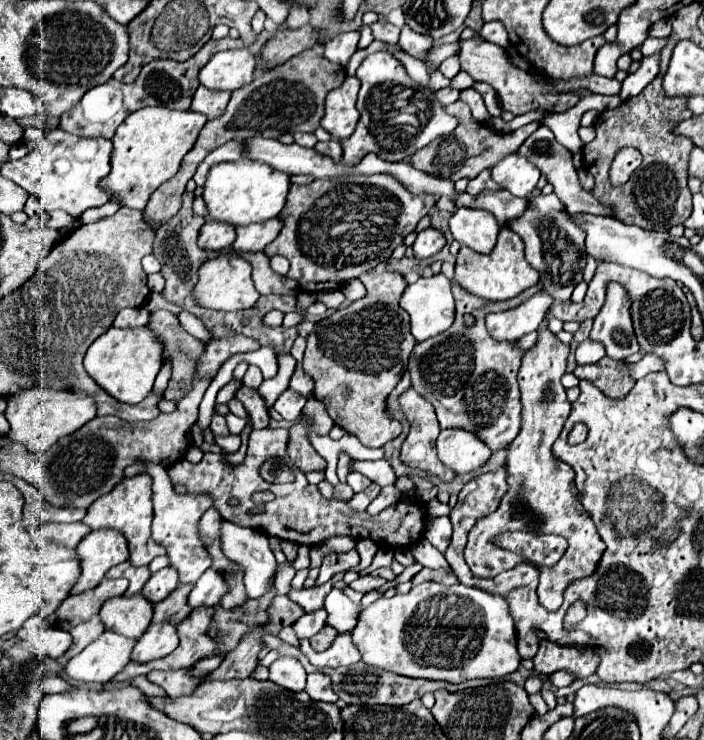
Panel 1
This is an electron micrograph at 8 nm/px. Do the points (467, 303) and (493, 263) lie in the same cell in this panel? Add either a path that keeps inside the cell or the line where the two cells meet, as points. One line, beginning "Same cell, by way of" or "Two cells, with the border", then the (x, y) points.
Two cells, with the border (454, 279), (463, 289), (468, 290), (469, 293), (485, 301), (494, 302), (514, 299), (525, 289), (540, 282)

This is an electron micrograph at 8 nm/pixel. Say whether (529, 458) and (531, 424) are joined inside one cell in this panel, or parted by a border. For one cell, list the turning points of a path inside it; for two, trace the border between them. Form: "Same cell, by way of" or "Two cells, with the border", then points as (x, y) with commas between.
Same cell, by way of (528, 441)

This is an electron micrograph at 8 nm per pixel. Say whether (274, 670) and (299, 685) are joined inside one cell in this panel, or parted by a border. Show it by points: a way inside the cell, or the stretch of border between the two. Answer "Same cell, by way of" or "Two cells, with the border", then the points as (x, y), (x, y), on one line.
Same cell, by way of (286, 680)

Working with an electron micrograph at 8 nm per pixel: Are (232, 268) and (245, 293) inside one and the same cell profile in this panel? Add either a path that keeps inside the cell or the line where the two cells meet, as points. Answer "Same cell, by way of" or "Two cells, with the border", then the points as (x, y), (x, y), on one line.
Same cell, by way of (236, 281)

